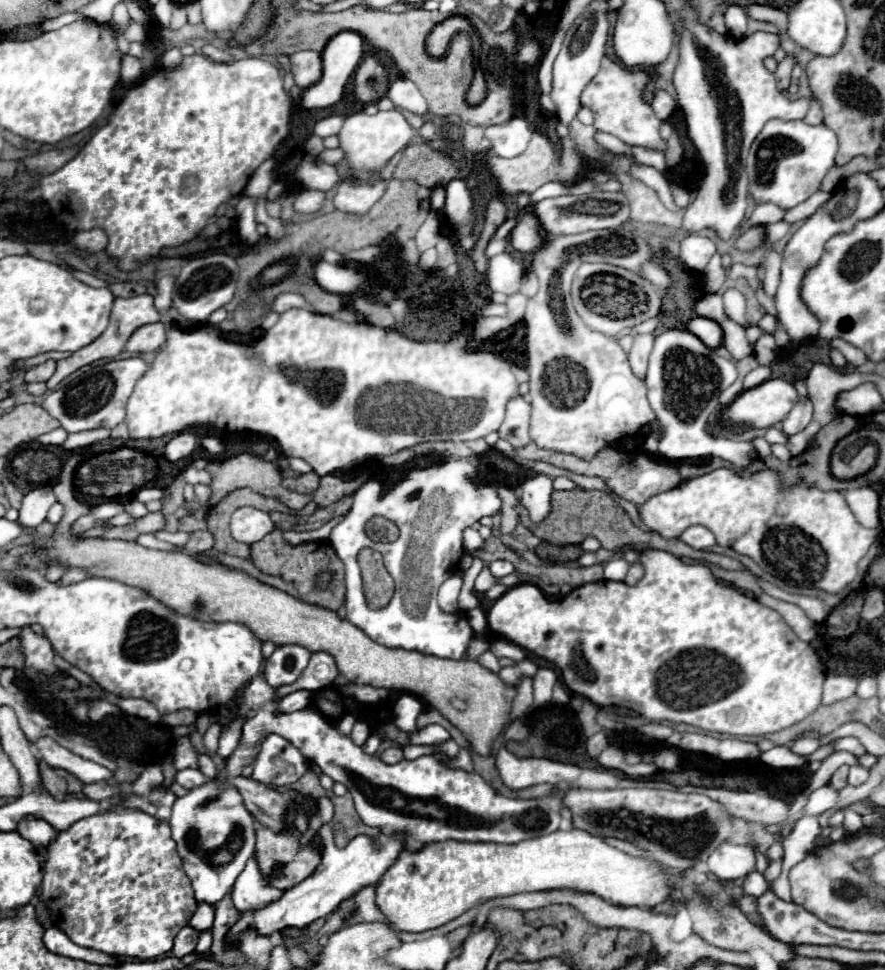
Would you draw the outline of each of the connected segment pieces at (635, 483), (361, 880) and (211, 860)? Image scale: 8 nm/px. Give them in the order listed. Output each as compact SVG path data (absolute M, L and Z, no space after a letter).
M530 443L522 449L516 451L520 457L524 459L540 459L540 461L546 461L554 467L562 467L562 469L568 469L568 471L574 471L574 473L580 473L580 475L590 475L590 477L600 477L610 491L614 491L618 497L626 499L626 501L632 501L636 507L642 507L650 497L658 495L658 493L664 493L664 491L670 491L674 487L680 485L680 475L678 475L678 469L674 465L668 465L668 463L658 463L646 455L638 455L638 457L632 457L632 455L626 455L626 453L620 453L612 447L606 447L602 451L598 451L592 461L586 461L586 459L580 459L580 457L574 457L570 453L554 453L550 449L538 449L538 445Z
M324 824L318 833L324 839L324 855L322 855L322 863L316 867L316 871L308 879L298 883L296 887L284 891L284 895L278 901L272 901L262 909L242 911L238 921L226 933L228 947L240 943L242 933L246 933L248 929L254 929L258 935L272 935L272 933L278 933L288 927L302 929L302 927L314 923L316 919L326 917L330 911L336 909L336 905L340 901L352 897L366 885L376 885L378 879L382 877L382 873L396 861L400 849L406 845L406 839L400 835L394 835L388 843L382 843L382 845L376 843L372 837L358 835L344 849L338 849L334 845L333 832L328 824Z
M258 747L236 749L222 767L220 777L208 781L202 787L192 789L184 797L178 797L172 805L172 839L178 843L178 855L182 857L184 871L192 881L198 903L216 905L232 889L236 877L244 869L246 861L254 855L254 831L258 821L248 813L240 793L224 783L226 777L240 775L242 765L252 763L250 759L258 753Z

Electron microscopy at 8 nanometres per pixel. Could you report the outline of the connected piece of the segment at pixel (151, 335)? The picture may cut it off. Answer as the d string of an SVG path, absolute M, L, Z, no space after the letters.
M152 323L152 325L142 325L138 327L132 337L126 343L126 351L130 353L146 353L146 351L156 351L164 345L166 341L166 329L164 323Z

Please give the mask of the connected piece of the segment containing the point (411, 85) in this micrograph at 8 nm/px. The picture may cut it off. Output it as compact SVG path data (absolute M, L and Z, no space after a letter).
M402 77L402 79L396 79L386 97L400 109L406 109L406 111L414 111L414 113L424 113L428 111L428 105L426 105L426 99L422 97L420 89L416 87L414 81Z

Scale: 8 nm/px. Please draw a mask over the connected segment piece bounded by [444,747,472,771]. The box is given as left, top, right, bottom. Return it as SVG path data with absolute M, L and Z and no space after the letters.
M468 747L460 749L458 757L456 757L456 759L448 759L448 761L444 761L444 765L450 765L450 767L458 767L458 769L470 771L470 769L472 769L472 759L470 759L470 749L468 749Z

